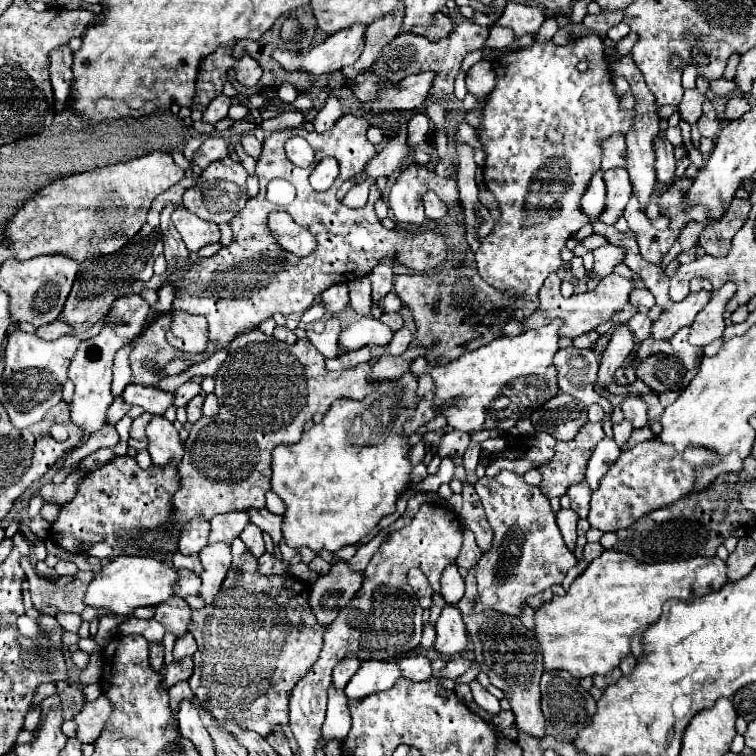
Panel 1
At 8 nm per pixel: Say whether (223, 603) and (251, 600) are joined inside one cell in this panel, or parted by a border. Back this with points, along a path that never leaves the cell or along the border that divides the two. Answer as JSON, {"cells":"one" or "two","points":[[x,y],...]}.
{"cells":"one","points":[[237,602]]}

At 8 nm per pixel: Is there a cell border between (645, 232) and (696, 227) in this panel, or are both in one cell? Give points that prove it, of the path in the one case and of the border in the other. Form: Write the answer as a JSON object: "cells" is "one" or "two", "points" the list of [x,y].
{"cells":"two","points":[[661,265],[663,257],[666,256],[666,254],[670,251],[670,248],[674,245],[674,242],[677,240],[677,237],[681,234],[681,229]]}

